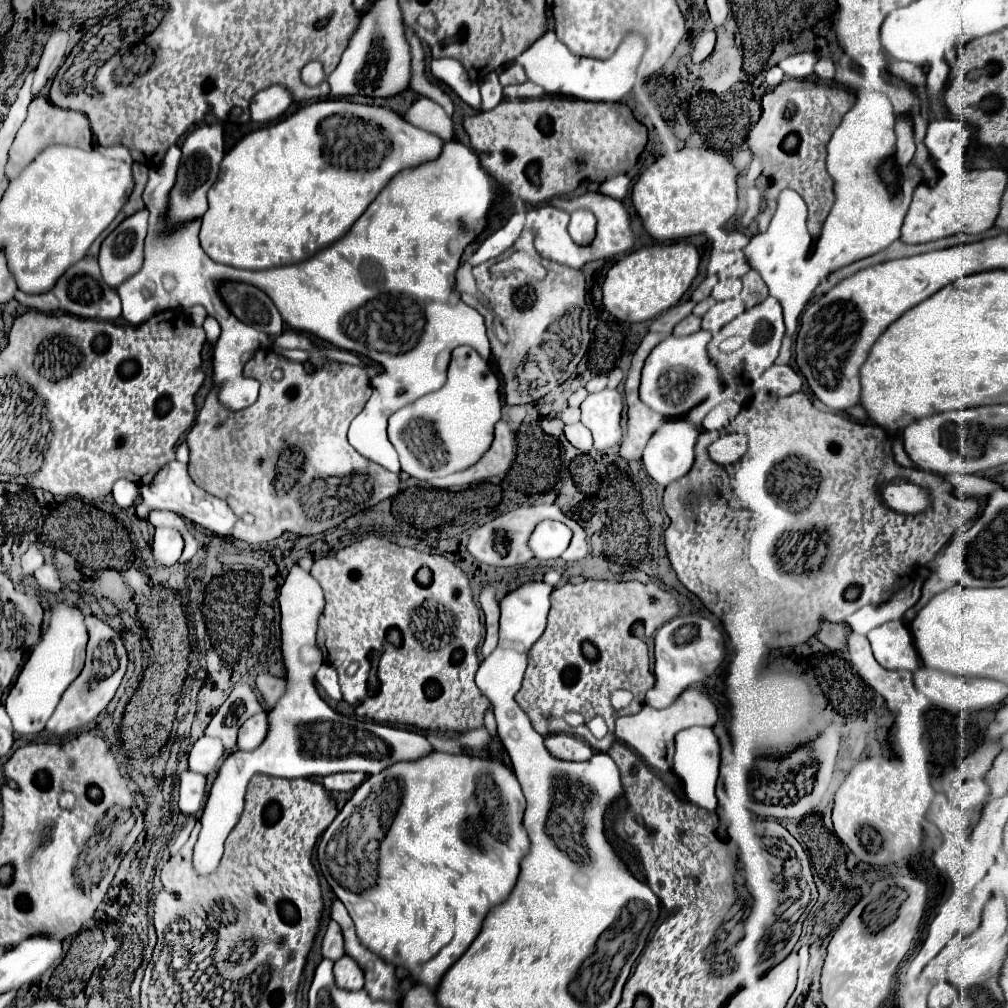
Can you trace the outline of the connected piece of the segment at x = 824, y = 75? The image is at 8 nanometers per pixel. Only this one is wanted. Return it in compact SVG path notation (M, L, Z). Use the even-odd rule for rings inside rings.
M820 59L814 67L814 75L822 81L832 81L834 79L834 63L830 59Z

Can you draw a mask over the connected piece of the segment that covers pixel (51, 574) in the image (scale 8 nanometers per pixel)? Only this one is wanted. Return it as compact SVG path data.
M44 563L44 565L34 573L34 577L36 577L40 589L46 591L46 593L56 595L56 593L60 591L60 587L62 587L62 583L60 583L60 579L58 579L58 571L54 569L52 563Z

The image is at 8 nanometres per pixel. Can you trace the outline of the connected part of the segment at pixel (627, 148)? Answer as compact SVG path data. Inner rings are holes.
M540 97L540 99L514 99L514 101L508 101L504 99L498 107L490 109L490 111L480 111L478 115L472 115L472 117L466 117L462 121L468 137L470 137L470 147L476 151L478 159L480 159L480 165L500 183L506 187L506 191L510 193L510 197L514 201L520 201L520 203L528 203L528 205L536 205L536 203L548 203L550 199L554 197L562 197L562 195L568 195L572 193L582 181L596 181L596 183L602 183L618 173L626 173L634 167L636 163L636 157L642 153L642 149L646 147L646 141L648 141L648 131L646 127L634 119L632 111L624 105L624 103L592 103L592 101L580 101L580 99L568 99L568 97Z

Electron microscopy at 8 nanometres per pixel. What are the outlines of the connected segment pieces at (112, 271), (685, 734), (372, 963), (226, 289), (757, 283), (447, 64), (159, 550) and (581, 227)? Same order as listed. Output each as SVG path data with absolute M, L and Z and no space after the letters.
M142 209L138 213L134 213L132 217L124 219L100 245L100 253L98 253L98 265L102 271L102 281L112 287L118 289L120 283L124 283L128 277L132 277L136 271L140 271L140 263L144 261L144 239L146 239L146 231L148 231L148 209Z
M690 727L682 729L674 737L674 765L672 771L680 777L684 785L686 799L706 811L716 811L716 779L718 779L718 767L720 767L720 747L714 731L710 727Z
M336 899L332 903L330 917L342 929L346 955L350 955L364 971L364 981L366 981L364 989L368 991L368 995L372 995L372 999L384 999L384 1001L400 1003L400 995L396 995L396 981L398 979L394 975L394 967L390 963L382 961L378 955L374 955L366 947L362 947L362 943L354 931L354 923L352 923L352 919L350 919L350 915L348 915L348 911L340 899Z
M228 281L220 287L220 295L230 311L254 329L266 335L280 335L284 331L284 323L276 305L258 287Z
M748 271L742 277L742 291L740 291L738 297L744 303L744 309L750 309L750 307L762 303L762 299L768 297L768 287L760 279L760 275L756 275L756 271Z
M434 59L432 61L432 77L436 81L446 83L464 103L476 110L480 109L480 91L478 85L468 79L466 69L456 59Z
M156 529L152 537L152 555L158 565L174 565L182 555L184 541L176 529Z
M576 209L570 213L568 233L576 245L588 245L594 239L596 217L588 209Z

